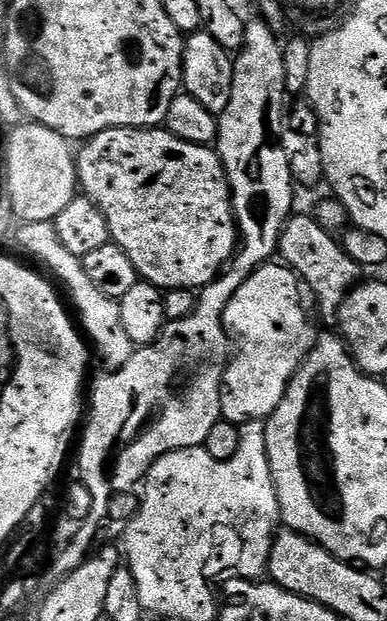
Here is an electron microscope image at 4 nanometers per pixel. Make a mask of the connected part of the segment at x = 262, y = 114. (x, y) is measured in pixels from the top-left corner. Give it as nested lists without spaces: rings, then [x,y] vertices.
[[[263,17],[248,18],[244,24],[244,32],[246,41],[242,49],[235,55],[232,63],[232,87],[230,88],[230,104],[226,104],[226,112],[222,112],[218,116],[218,129],[216,131],[215,149],[218,151],[221,162],[224,163],[224,172],[228,176],[228,188],[232,192],[232,212],[236,215],[236,224],[238,227],[238,246],[230,265],[225,269],[220,277],[205,286],[199,291],[196,299],[196,307],[194,312],[190,312],[190,316],[186,316],[177,322],[168,322],[164,331],[155,342],[151,342],[148,346],[139,347],[133,353],[132,359],[122,367],[121,370],[105,373],[105,378],[97,384],[92,390],[92,419],[83,427],[84,439],[80,442],[80,474],[83,484],[86,488],[90,488],[90,496],[92,497],[93,507],[101,514],[102,517],[108,518],[112,513],[120,514],[124,510],[124,502],[120,497],[128,494],[132,489],[139,487],[143,483],[148,470],[153,466],[163,454],[169,454],[175,450],[182,448],[194,448],[195,446],[203,446],[206,436],[210,436],[210,428],[214,428],[214,424],[221,421],[222,403],[224,401],[224,372],[228,368],[230,361],[230,342],[228,331],[224,328],[224,313],[230,304],[230,300],[234,296],[234,292],[238,292],[238,288],[242,288],[242,284],[246,284],[246,280],[250,277],[259,266],[271,263],[277,257],[280,248],[280,237],[284,231],[284,224],[288,221],[293,213],[292,207],[292,186],[294,187],[294,179],[292,177],[292,165],[288,162],[288,152],[284,148],[282,141],[282,127],[286,122],[286,106],[284,110],[284,98],[286,99],[286,68],[284,67],[284,48],[281,39],[276,39],[276,34],[271,25],[265,22]]]

